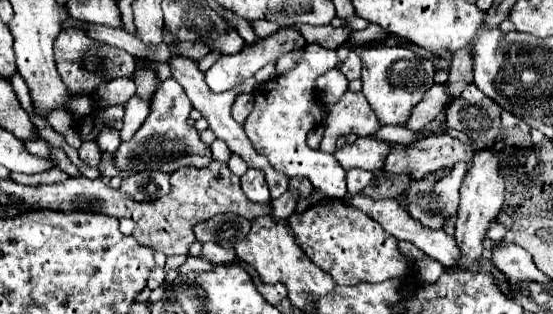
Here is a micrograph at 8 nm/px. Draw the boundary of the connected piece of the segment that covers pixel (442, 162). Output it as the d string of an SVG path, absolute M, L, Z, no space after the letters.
M434 135L416 145L392 145L384 169L392 175L408 173L412 179L422 179L430 171L452 167L458 161L470 161L476 153L472 143L462 143L448 135Z

